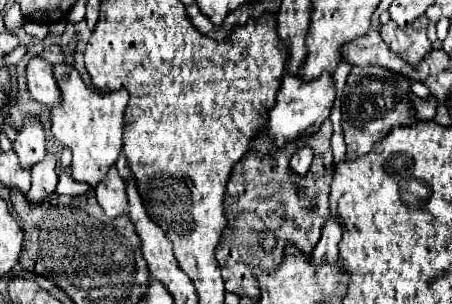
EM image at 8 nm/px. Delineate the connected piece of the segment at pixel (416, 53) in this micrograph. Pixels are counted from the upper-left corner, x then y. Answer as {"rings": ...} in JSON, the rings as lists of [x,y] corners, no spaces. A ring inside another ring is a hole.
{"rings":[[[418,18],[416,22],[412,22],[412,26],[400,28],[396,26],[392,20],[380,28],[380,34],[384,38],[384,42],[388,44],[388,48],[396,54],[400,54],[400,58],[404,58],[406,62],[422,62],[424,56],[432,50],[430,40],[426,38],[426,28],[428,28],[428,18]]]}

